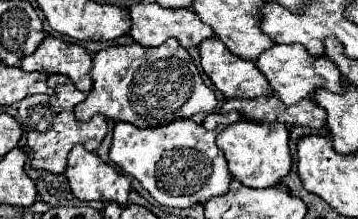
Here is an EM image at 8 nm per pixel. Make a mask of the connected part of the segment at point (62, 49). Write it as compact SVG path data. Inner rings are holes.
M46 37L32 55L26 55L22 59L20 67L26 73L40 71L48 75L50 73L66 75L82 93L88 93L94 85L90 79L90 67L92 67L90 53L80 45L58 37Z

